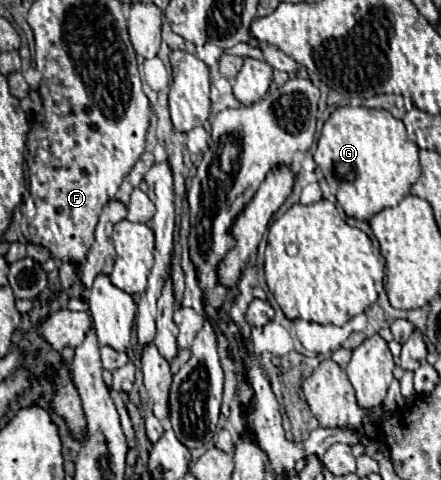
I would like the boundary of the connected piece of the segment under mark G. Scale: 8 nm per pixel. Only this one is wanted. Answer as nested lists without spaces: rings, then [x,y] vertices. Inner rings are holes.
[[[343,105],[325,121],[313,157],[347,217],[369,221],[381,209],[395,207],[409,195],[409,187],[421,175],[417,151],[419,147],[407,135],[403,121],[385,109]]]

